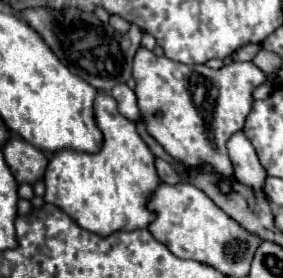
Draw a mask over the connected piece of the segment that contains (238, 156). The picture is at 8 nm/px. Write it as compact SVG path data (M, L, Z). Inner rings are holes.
M244 132L232 134L232 138L228 138L228 146L226 148L228 148L228 158L232 162L236 178L246 186L262 188L264 186L264 178L266 178L266 170L258 162L254 146L248 142Z

